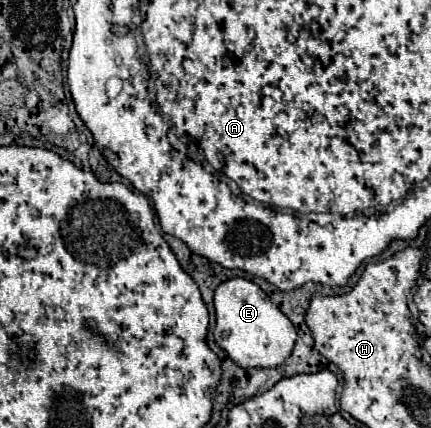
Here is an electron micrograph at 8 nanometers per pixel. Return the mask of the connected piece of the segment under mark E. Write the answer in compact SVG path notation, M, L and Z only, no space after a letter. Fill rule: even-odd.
M233 278L217 286L215 290L215 342L227 352L227 356L241 368L277 368L291 354L297 332L293 324L269 298L265 292L247 278Z

